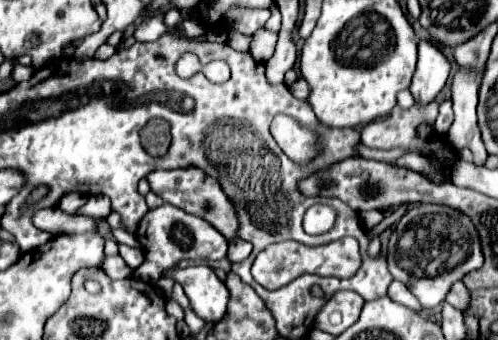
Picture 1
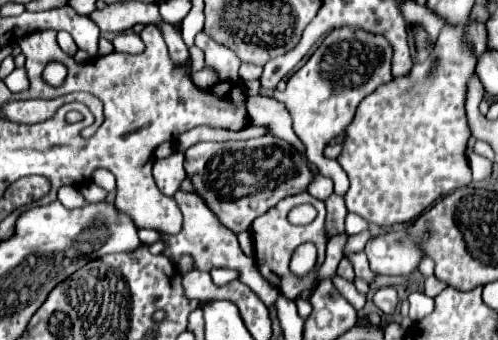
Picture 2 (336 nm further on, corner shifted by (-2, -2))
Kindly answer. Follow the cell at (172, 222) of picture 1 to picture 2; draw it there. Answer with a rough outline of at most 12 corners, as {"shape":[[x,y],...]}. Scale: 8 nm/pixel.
{"shape":[[177,192],[183,228],[165,236],[165,256],[197,270],[233,268],[269,308],[277,288],[261,278],[237,236],[199,194]]}

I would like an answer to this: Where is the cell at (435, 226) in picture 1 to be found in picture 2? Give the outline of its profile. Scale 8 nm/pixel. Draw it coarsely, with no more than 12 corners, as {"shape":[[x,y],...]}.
{"shape":[[405,230],[371,238],[369,268],[385,276],[417,270],[425,252]]}

